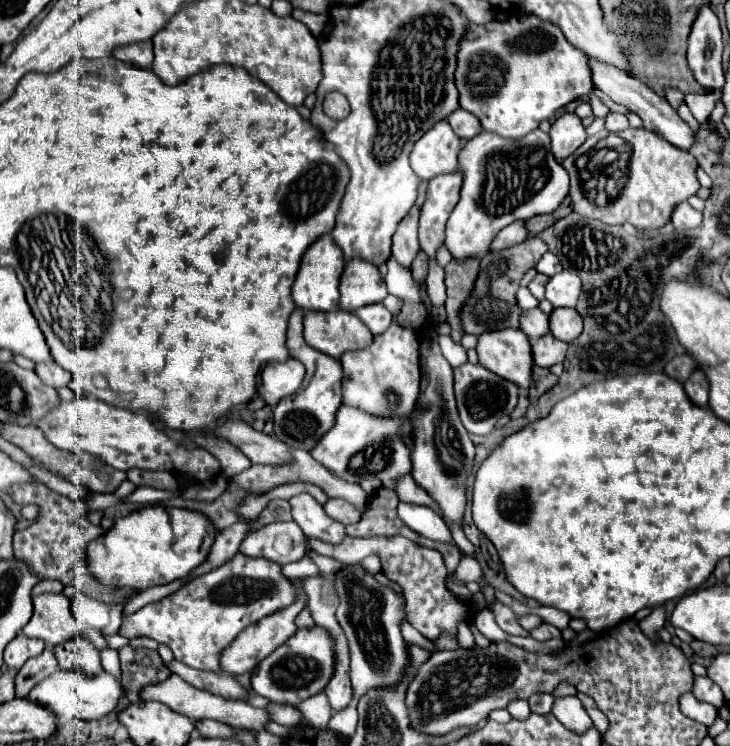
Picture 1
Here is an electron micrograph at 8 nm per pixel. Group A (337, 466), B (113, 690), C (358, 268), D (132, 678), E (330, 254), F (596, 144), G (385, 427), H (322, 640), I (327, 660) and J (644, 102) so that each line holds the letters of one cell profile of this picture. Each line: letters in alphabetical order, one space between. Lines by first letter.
A G
B
C
D
E
F
H I
J

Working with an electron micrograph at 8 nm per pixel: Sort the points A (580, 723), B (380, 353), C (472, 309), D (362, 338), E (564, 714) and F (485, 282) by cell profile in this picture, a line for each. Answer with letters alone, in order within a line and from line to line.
A E
B
C F
D

